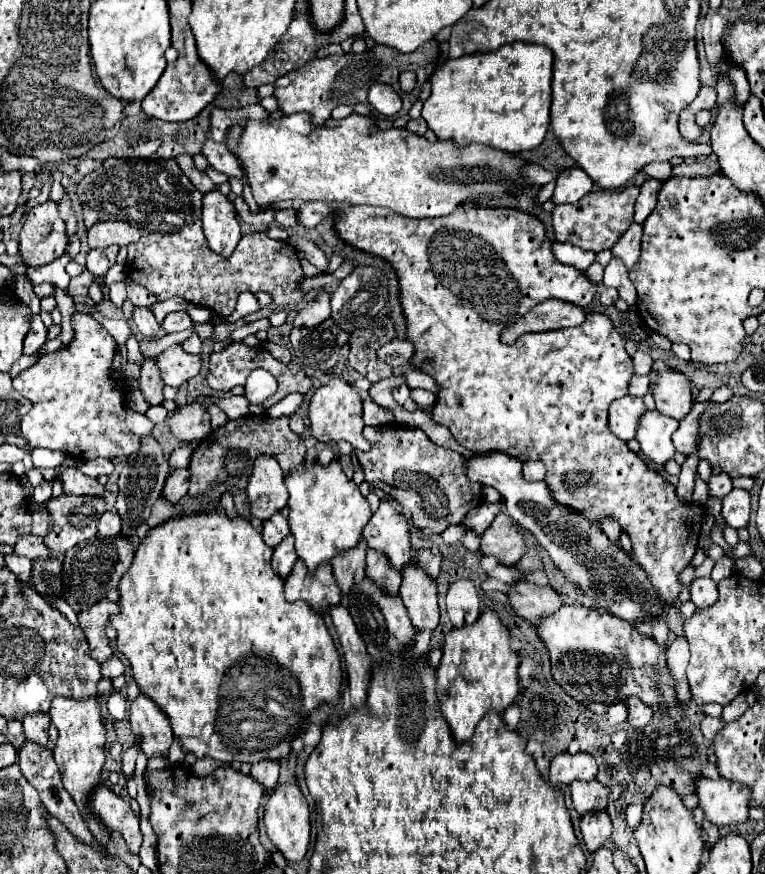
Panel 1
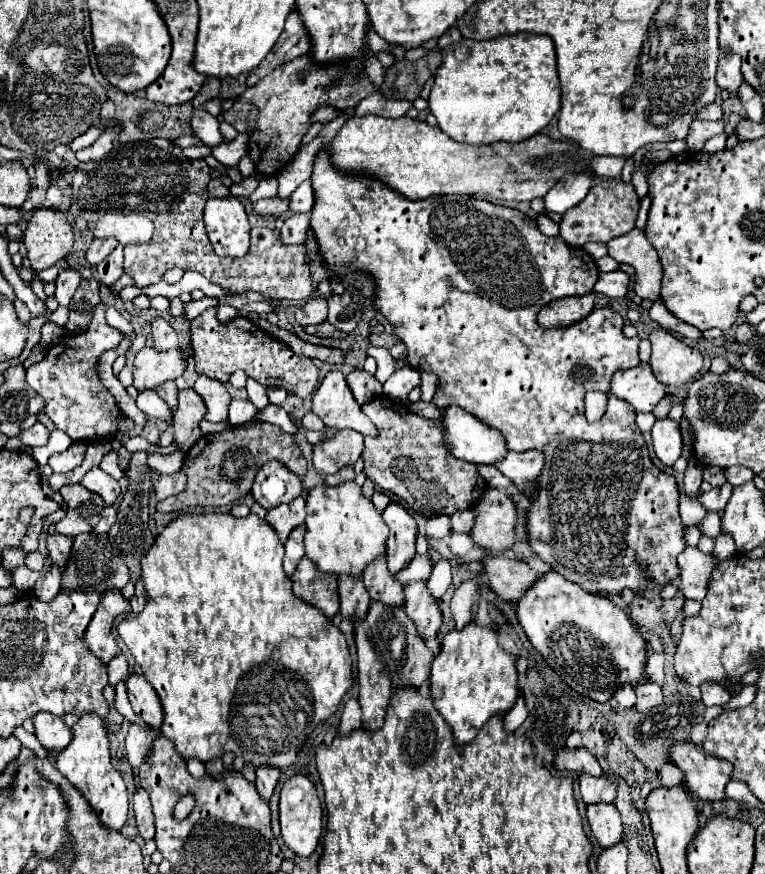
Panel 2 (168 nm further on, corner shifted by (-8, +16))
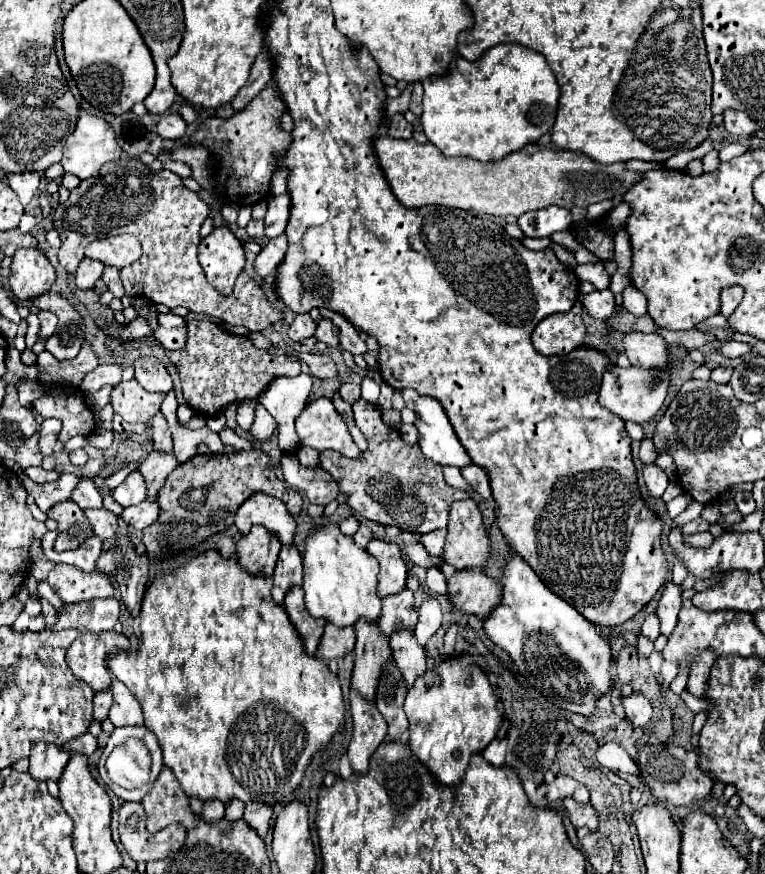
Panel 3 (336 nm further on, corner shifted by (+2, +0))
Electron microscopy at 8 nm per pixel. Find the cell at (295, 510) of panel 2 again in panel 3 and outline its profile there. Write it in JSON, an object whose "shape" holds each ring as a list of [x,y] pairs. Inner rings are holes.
{"shape":[[[253,526],[247,536],[237,542],[235,558],[251,574],[271,576],[281,550],[281,542],[263,526]]]}

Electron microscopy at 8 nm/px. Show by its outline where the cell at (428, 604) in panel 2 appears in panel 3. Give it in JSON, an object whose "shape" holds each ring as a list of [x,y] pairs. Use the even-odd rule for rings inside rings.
{"shape":[[[409,630],[393,632],[391,640],[389,640],[389,646],[391,646],[393,660],[395,660],[399,672],[405,678],[405,686],[411,688],[415,678],[421,676],[427,670],[425,648],[417,642],[415,634],[409,632]]]}

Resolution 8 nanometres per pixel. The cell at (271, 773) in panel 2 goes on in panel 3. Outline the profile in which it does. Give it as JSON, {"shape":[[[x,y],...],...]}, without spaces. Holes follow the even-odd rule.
{"shape":[[[253,802],[253,804],[247,804],[247,806],[245,806],[243,820],[245,820],[261,838],[265,838],[265,834],[267,834],[267,830],[269,830],[271,814],[273,814],[273,810],[271,810],[267,804]]]}

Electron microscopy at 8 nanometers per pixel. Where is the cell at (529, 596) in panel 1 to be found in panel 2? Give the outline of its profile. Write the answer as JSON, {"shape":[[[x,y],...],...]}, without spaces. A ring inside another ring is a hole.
{"shape":[[[489,554],[487,558],[483,558],[483,564],[491,590],[507,602],[519,602],[525,590],[535,584],[533,580],[539,578],[539,574],[531,566],[515,558]]]}

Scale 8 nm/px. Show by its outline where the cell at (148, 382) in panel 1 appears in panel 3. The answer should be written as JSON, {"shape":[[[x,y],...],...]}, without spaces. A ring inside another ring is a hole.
{"shape":[[[161,412],[151,420],[151,428],[153,428],[153,448],[157,452],[173,452],[171,432],[169,432],[167,422],[165,422]]]}

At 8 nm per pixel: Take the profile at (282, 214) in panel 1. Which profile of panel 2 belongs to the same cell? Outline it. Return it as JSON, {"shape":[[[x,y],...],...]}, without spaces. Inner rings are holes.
{"shape":[[[271,198],[271,200],[257,200],[253,202],[253,210],[263,216],[283,216],[289,210],[289,200],[285,198]]]}

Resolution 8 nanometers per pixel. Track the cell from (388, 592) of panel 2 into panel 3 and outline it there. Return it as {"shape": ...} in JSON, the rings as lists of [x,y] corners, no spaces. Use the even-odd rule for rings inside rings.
{"shape":[[[359,620],[355,624],[357,642],[355,642],[355,670],[351,678],[351,688],[357,690],[365,700],[375,702],[377,684],[383,670],[391,658],[389,640],[381,634],[377,624]]]}

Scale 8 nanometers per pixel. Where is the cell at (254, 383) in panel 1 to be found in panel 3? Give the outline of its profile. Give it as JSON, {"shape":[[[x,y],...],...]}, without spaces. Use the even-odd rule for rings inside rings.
{"shape":[[[249,402],[249,404],[239,404],[237,408],[237,424],[243,428],[243,430],[249,430],[251,424],[253,424],[253,408],[255,408],[257,402]]]}

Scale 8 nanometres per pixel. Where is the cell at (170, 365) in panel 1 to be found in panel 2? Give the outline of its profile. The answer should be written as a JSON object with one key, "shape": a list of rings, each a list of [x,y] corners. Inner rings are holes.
{"shape":[[[153,346],[143,348],[135,356],[133,386],[141,392],[145,388],[157,388],[165,380],[179,378],[187,368],[187,358],[181,348],[171,352],[155,352]]]}

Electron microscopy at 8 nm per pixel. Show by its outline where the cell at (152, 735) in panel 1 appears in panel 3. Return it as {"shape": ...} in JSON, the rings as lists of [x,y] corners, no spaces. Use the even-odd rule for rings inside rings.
{"shape":[[[115,680],[111,686],[111,694],[113,704],[109,710],[109,720],[113,722],[113,726],[141,726],[143,724],[141,708],[137,700],[131,696],[131,692],[121,682]]]}

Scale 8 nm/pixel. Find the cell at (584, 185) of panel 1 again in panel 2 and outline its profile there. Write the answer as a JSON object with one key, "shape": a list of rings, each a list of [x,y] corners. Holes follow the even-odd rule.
{"shape":[[[567,176],[567,180],[559,180],[559,184],[545,196],[545,210],[563,214],[587,196],[591,184],[593,176]]]}

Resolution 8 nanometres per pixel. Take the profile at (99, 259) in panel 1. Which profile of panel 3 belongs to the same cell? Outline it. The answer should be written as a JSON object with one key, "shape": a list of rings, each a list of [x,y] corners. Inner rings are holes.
{"shape":[[[85,258],[81,260],[77,272],[75,272],[75,284],[77,288],[81,290],[91,290],[95,286],[95,282],[101,278],[103,274],[103,264],[97,262],[97,260],[91,260],[91,258]]]}

